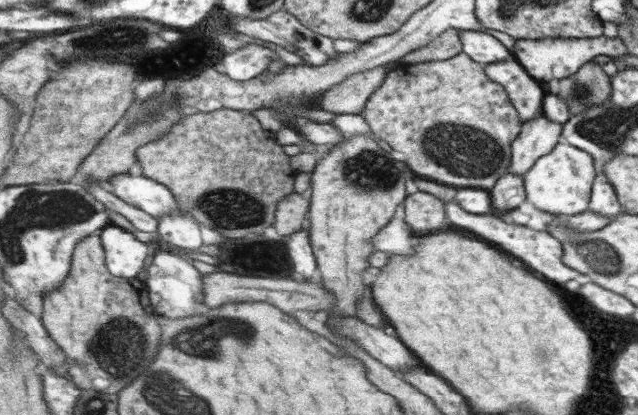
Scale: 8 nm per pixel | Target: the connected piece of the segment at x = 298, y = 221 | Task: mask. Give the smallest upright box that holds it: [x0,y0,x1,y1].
[275,194,308,237]

